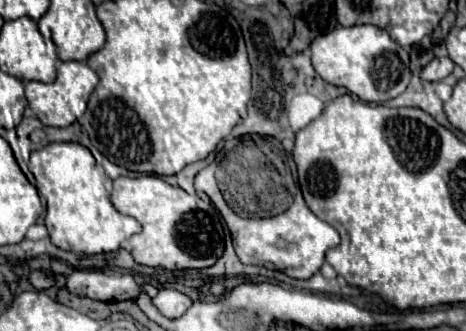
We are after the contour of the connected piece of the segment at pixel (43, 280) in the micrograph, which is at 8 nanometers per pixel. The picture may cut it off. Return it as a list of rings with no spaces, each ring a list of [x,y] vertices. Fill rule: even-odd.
[[[32,271],[32,273],[30,273],[30,283],[32,283],[36,289],[44,291],[44,289],[50,289],[50,287],[56,283],[56,279],[54,279],[54,277],[48,277],[44,271]]]

